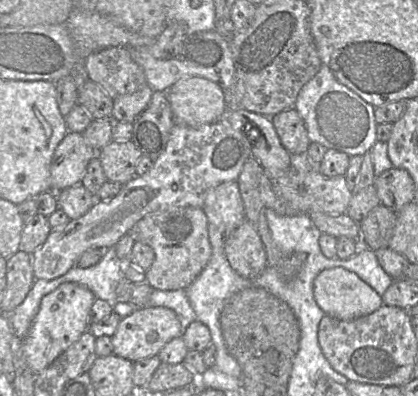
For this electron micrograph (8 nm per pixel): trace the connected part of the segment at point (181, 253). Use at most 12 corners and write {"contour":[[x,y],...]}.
{"contour":[[203,208],[148,214],[128,234],[153,249],[146,283],[185,290],[213,251]]}

